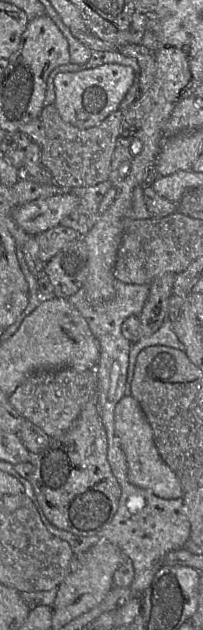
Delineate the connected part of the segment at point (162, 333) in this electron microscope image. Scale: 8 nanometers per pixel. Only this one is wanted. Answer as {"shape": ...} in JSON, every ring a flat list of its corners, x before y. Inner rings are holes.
{"shape":[[165,320,161,327,152,335,141,338,137,342,132,343,129,354,129,366,124,395,131,394,131,384,134,376,136,360,139,353,148,347,159,345,185,351,184,344,178,339,173,330,173,325,169,320]]}

